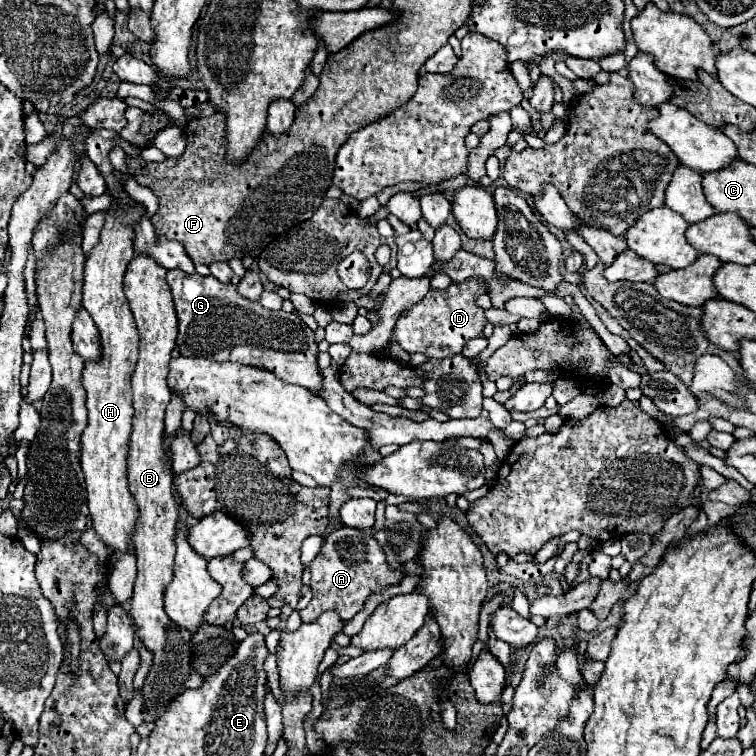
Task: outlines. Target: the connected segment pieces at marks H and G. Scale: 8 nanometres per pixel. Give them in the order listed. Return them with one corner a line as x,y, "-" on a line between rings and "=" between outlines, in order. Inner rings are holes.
111,196
111,206
105,210
105,224
99,242
91,248
83,272
83,308
97,324
101,338
101,356
95,362
85,362
83,386
87,390
87,428
81,434
81,468
89,494
89,510
93,528
111,550
129,552
131,536
137,522
137,506
127,482
127,438
131,436
131,374
137,364
137,326
123,294
123,274
133,260
135,224
141,220
145,206
129,196
=
177,268
169,270
167,284
179,318
177,348
181,356
259,366
289,384
299,384
307,390
321,388
323,378
317,366
313,330
309,330
295,312
265,310
259,302
245,300
233,284
223,284
213,276
199,276
197,272
185,274

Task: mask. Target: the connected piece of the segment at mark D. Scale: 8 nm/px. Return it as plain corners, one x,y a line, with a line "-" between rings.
473,276
461,284
451,282
449,288
445,290
435,290
431,288
427,296
415,304
413,308
407,308
397,324
395,324
395,338
403,350
409,354
421,352
429,358
447,358
455,356
463,350
463,346
471,340
481,336
487,320
485,320
485,310
477,306
477,296
485,292
485,284
481,284
481,278

